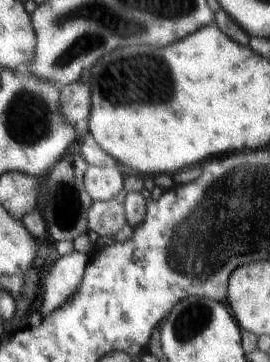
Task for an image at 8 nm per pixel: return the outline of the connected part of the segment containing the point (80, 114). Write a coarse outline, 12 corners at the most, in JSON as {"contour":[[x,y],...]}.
{"contour":[[77,81],[61,88],[66,123],[87,130],[91,88]]}

